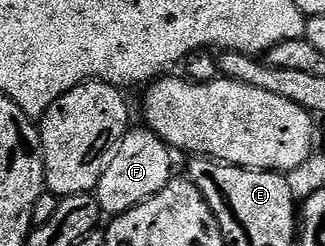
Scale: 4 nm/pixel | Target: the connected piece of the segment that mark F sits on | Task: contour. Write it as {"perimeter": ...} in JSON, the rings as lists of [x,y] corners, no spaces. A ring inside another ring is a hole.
{"perimeter":[[[139,125],[126,132],[126,135],[114,151],[108,169],[104,169],[104,177],[100,177],[96,188],[98,206],[107,216],[117,217],[136,209],[144,201],[156,197],[164,185],[175,174],[174,163],[170,160],[171,148],[166,142],[145,126]]]}

